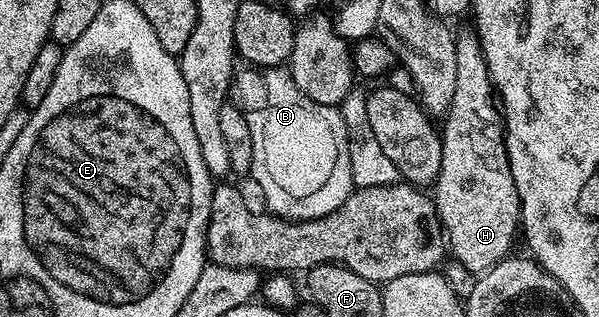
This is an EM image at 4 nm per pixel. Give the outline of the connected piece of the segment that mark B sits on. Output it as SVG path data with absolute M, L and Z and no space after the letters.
M242 67L232 82L236 104L252 131L249 176L260 183L269 212L288 221L312 221L328 215L356 186L350 166L350 133L337 105L317 105L296 87L289 68Z

